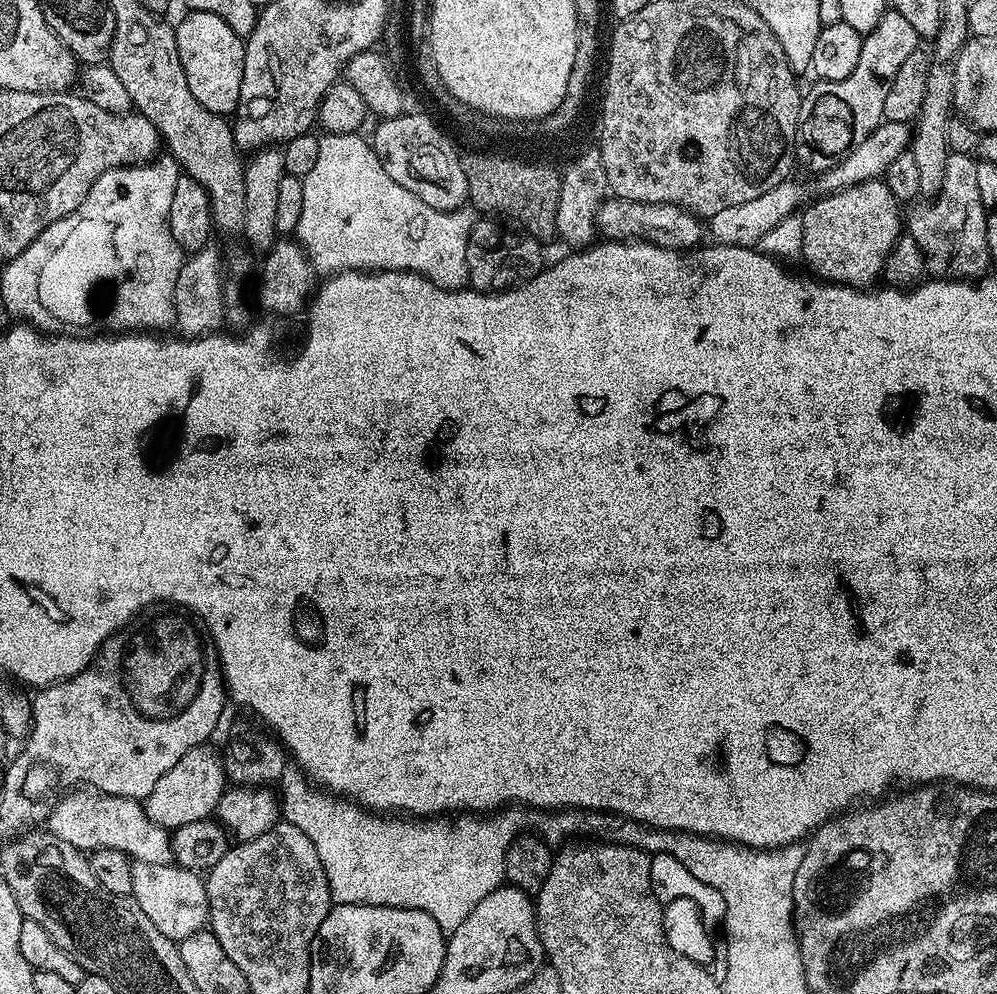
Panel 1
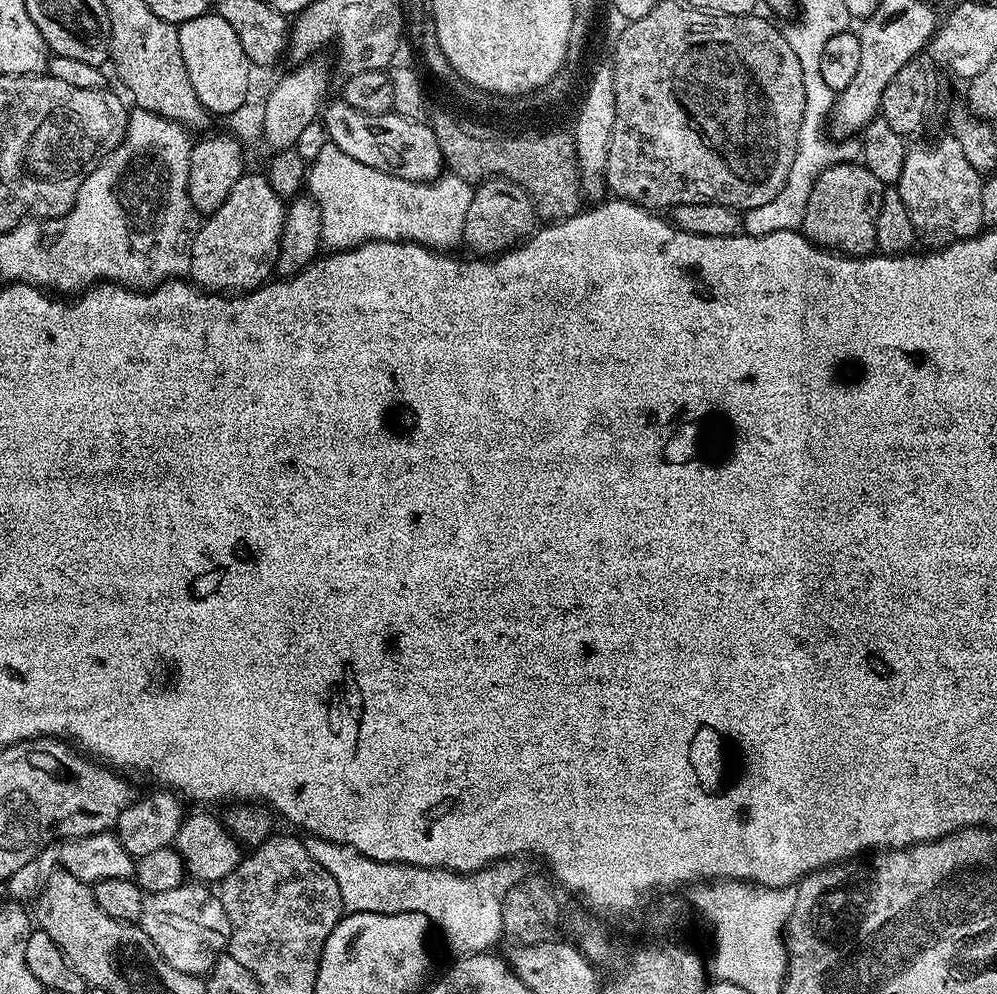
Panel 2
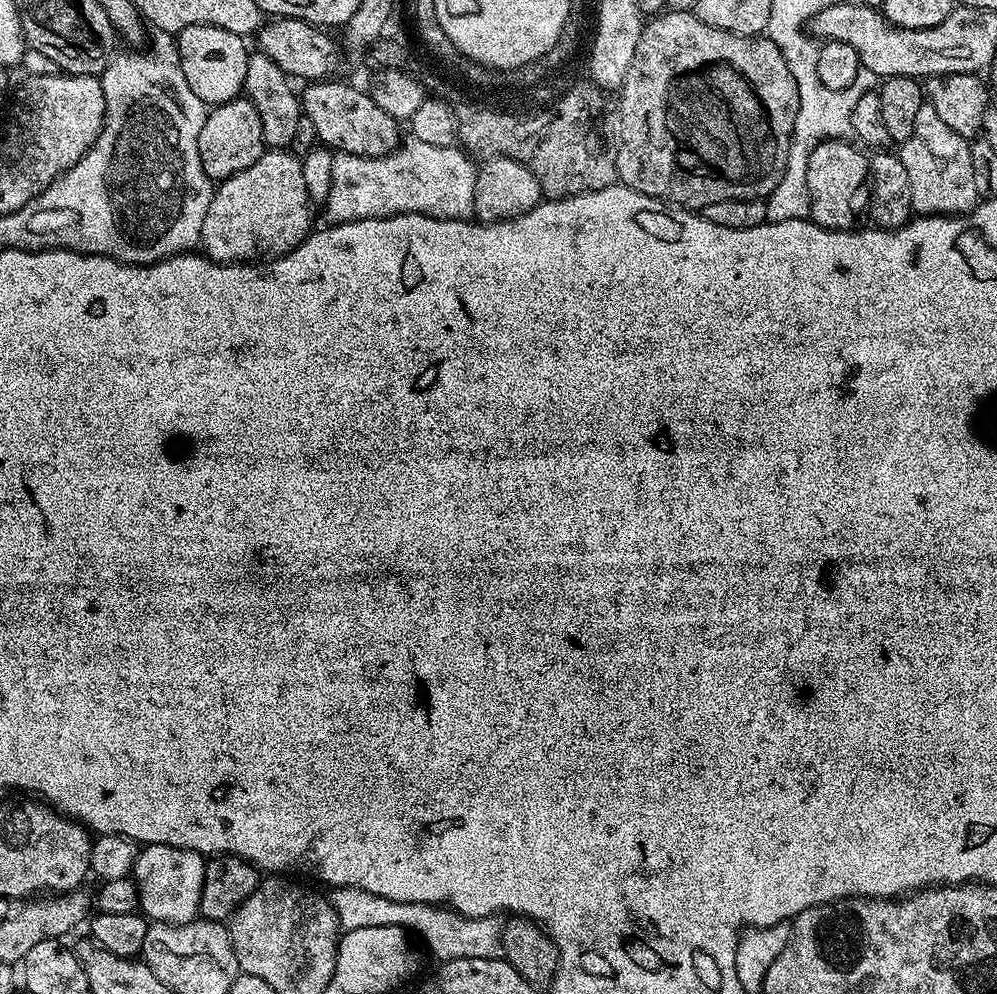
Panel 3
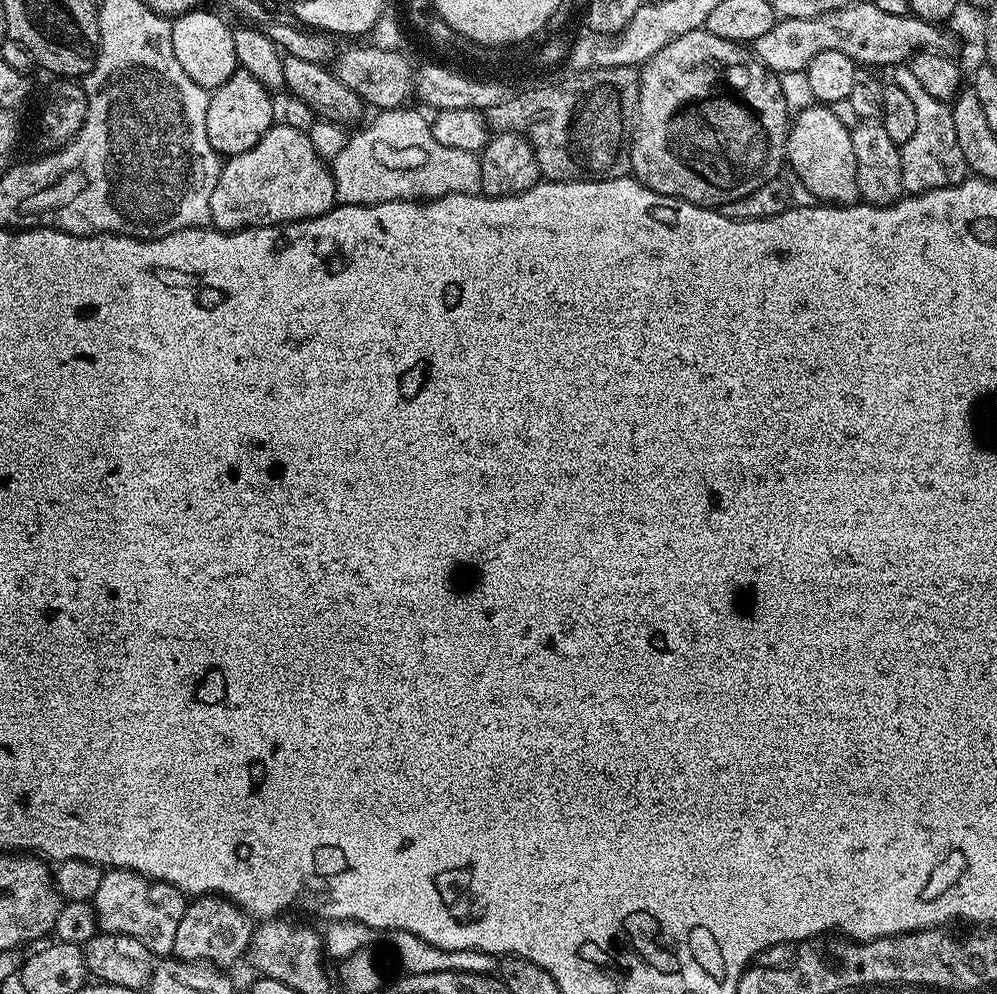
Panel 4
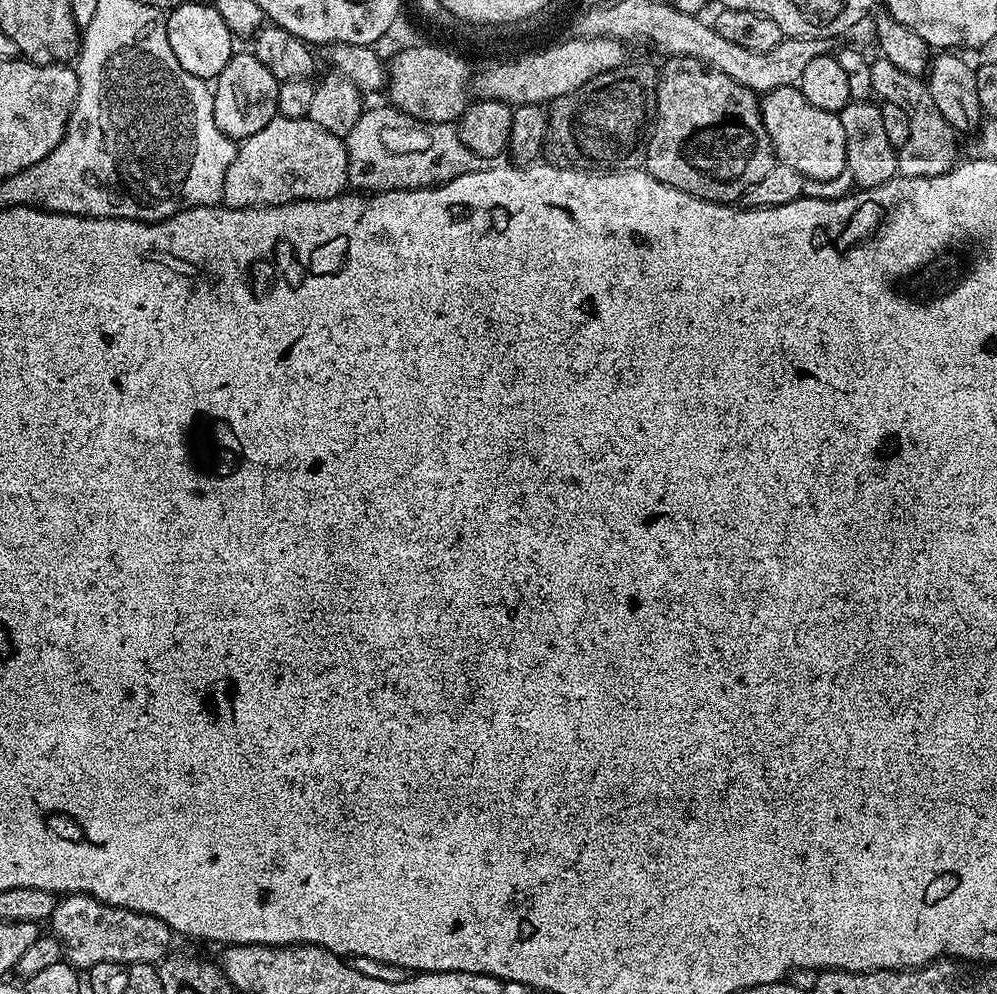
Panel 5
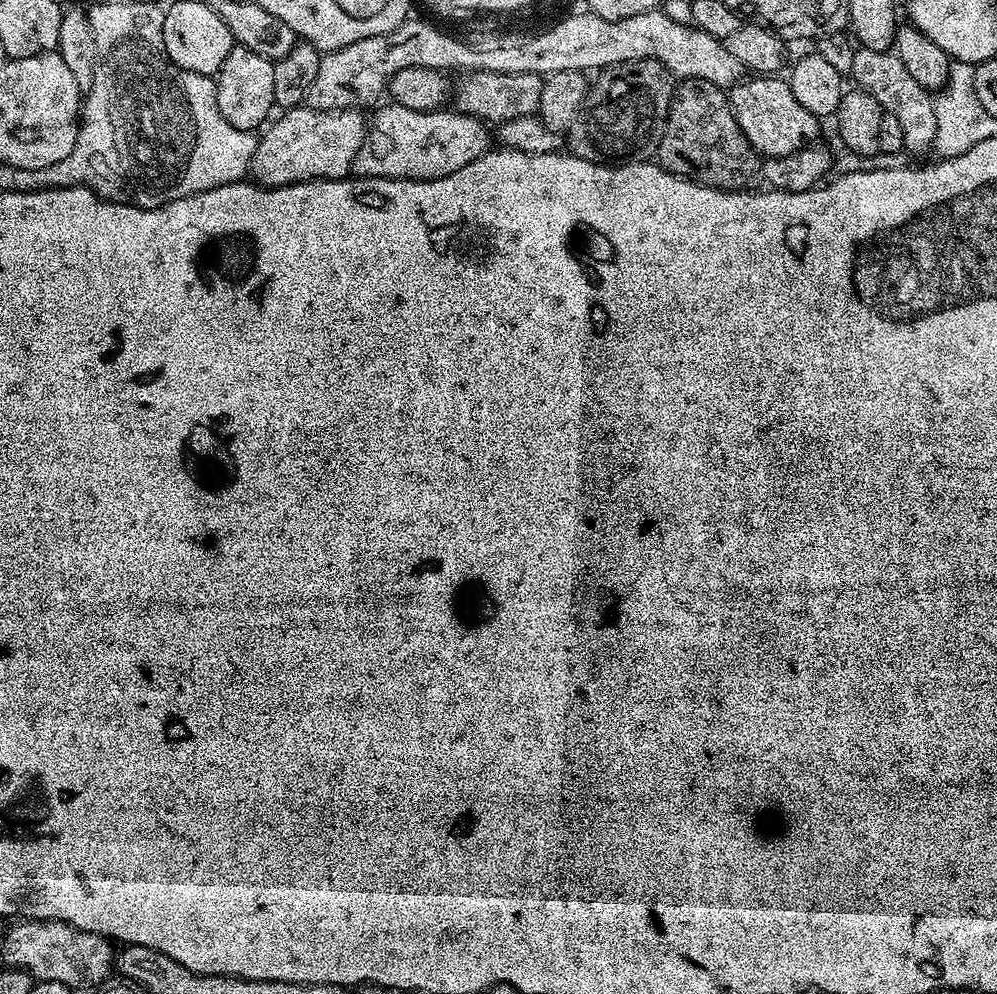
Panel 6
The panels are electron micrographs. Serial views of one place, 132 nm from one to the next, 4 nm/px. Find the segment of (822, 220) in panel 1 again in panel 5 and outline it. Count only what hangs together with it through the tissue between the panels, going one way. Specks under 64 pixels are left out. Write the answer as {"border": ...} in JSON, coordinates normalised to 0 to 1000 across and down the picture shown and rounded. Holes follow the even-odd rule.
{"border":[[[784,87],[765,94],[762,114],[781,164],[800,171],[800,175],[814,183],[843,181],[848,176],[851,168],[849,134],[845,132],[845,123],[840,114],[820,111],[820,107],[808,103],[798,87]]]}

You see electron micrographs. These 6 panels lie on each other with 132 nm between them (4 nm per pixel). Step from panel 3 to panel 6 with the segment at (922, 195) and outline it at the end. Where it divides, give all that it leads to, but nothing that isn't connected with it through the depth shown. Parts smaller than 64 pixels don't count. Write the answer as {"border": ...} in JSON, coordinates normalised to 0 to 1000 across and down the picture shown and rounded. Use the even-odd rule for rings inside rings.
{"border":[[[859,48],[857,66],[853,73],[854,79],[859,79],[858,88],[877,97],[888,113],[897,115],[905,127],[907,153],[931,153],[934,150],[939,132],[941,119],[937,119],[936,94],[930,89],[921,87],[917,78],[910,72],[909,66],[901,59],[898,51],[882,52],[872,48]]]}

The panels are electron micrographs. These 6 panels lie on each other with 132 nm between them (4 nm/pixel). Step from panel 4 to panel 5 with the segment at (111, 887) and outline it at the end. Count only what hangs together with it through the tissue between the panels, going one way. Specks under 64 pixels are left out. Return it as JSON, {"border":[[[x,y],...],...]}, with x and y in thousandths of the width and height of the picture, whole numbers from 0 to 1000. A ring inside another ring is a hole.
{"border":[[[68,899],[57,904],[50,923],[51,941],[60,947],[62,962],[77,976],[87,976],[102,968],[115,970],[151,970],[170,961],[175,939],[172,934],[153,922],[115,913],[95,905],[92,901]]]}

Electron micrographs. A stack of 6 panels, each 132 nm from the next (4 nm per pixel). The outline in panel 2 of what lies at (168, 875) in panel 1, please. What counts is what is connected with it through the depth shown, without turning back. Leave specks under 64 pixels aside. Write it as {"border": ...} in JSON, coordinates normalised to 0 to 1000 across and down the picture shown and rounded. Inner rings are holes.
{"border":[[[186,887],[173,895],[145,900],[139,931],[154,948],[160,962],[175,976],[204,983],[213,977],[213,970],[229,953],[233,939],[227,915],[220,900],[201,887]]]}

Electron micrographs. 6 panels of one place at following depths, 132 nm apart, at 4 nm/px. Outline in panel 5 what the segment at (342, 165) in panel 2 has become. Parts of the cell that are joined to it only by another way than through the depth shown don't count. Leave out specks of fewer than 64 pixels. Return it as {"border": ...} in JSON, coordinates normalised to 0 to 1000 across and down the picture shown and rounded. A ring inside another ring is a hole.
{"border":[[[370,108],[355,123],[355,131],[347,138],[349,146],[349,184],[354,190],[365,195],[374,193],[390,193],[391,191],[411,191],[412,189],[435,189],[438,185],[445,185],[454,181],[456,177],[478,173],[483,168],[480,157],[476,157],[463,143],[460,132],[452,125],[428,125],[422,121],[411,119],[398,109]]]}

